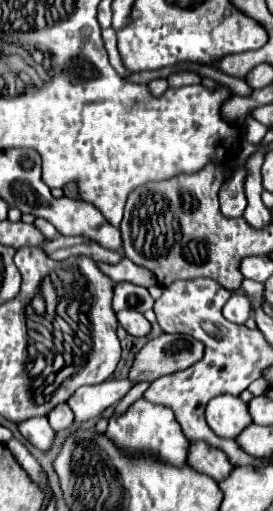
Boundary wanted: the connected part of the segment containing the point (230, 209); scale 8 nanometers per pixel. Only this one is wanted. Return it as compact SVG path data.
M241 166L221 186L219 202L221 202L221 212L227 218L239 218L243 216L243 210L247 206L247 198L245 198L245 178L247 178L247 170Z

